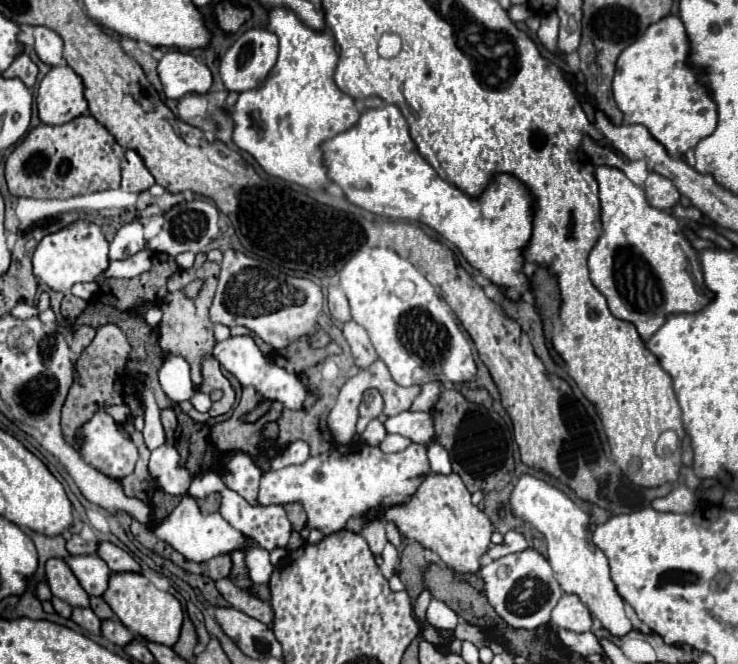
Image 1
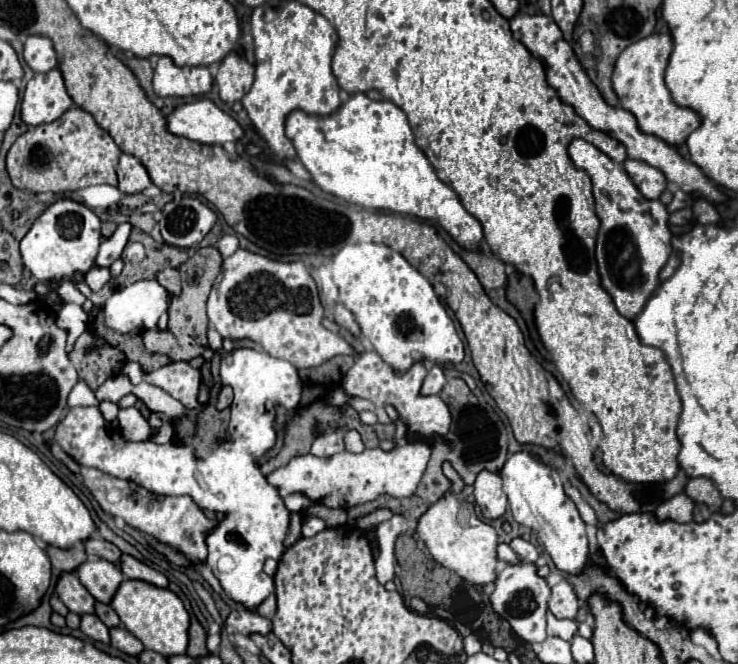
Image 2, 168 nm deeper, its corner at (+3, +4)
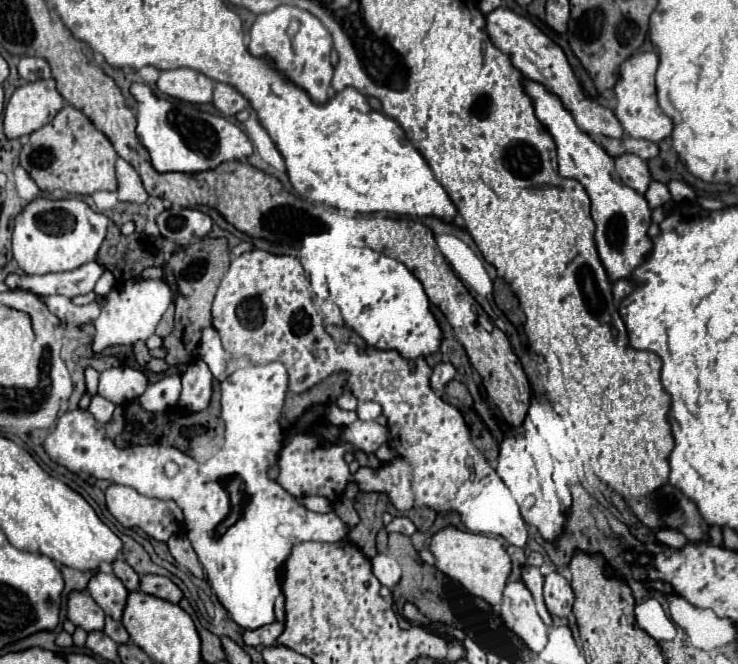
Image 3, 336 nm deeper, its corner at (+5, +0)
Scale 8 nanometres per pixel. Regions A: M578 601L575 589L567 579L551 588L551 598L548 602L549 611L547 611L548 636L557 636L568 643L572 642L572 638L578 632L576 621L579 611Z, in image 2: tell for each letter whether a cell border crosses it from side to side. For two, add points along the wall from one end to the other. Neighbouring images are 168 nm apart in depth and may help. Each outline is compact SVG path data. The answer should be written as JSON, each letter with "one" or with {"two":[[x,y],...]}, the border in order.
{"A":{"two":[[548,611],[555,617],[575,620]]}}

